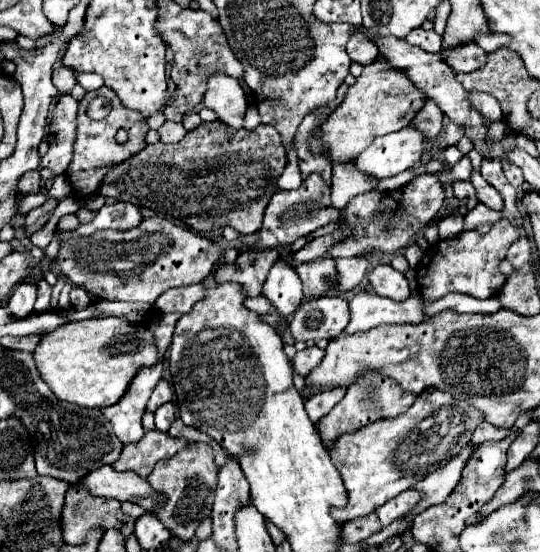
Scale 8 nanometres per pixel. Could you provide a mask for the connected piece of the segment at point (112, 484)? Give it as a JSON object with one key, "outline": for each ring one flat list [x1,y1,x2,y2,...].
{"outline":[[99,468,97,472,89,472,83,482,87,490,93,492,93,496,103,498,115,498,115,500,129,500,133,504,139,504,145,508,145,512,155,512,155,504,163,502,163,496,159,496,147,480,143,480,135,472,117,472,115,468]]}

